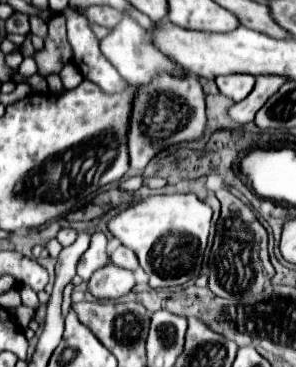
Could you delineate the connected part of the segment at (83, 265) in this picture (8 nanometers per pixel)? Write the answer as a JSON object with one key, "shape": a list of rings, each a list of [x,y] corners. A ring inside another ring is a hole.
{"shape":[[[97,229],[91,237],[91,245],[85,251],[77,264],[77,275],[84,281],[88,281],[89,277],[107,263],[107,237]]]}

